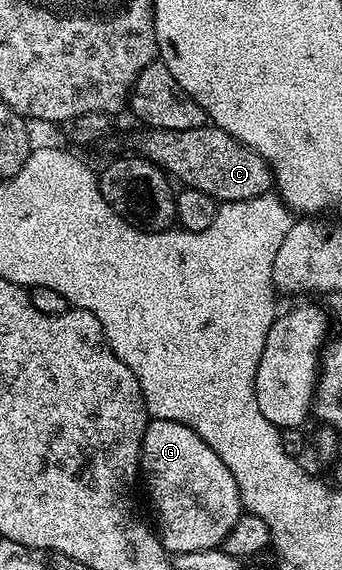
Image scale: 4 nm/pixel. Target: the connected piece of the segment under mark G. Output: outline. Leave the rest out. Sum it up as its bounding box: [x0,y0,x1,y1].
[140,420,243,554]

